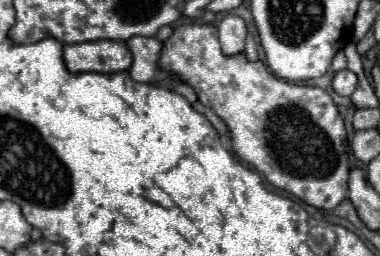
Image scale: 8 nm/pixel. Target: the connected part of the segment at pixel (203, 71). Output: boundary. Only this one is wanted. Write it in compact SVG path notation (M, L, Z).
M184 24L174 28L174 34L164 42L158 64L160 68L178 76L182 82L188 82L196 90L198 100L212 108L228 124L234 154L262 172L272 186L324 210L336 208L348 196L350 164L346 128L328 92L316 86L304 86L276 78L262 62L248 62L244 54L224 56L218 42L218 30L212 24Z

